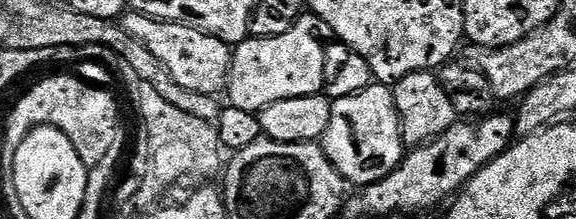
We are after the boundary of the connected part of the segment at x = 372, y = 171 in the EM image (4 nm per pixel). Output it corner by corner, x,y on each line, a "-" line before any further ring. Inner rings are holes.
374,83
358,91
358,95
346,95
346,99
332,102
330,127
324,132
322,148
345,182
363,187
386,179
406,155
393,90
387,84

